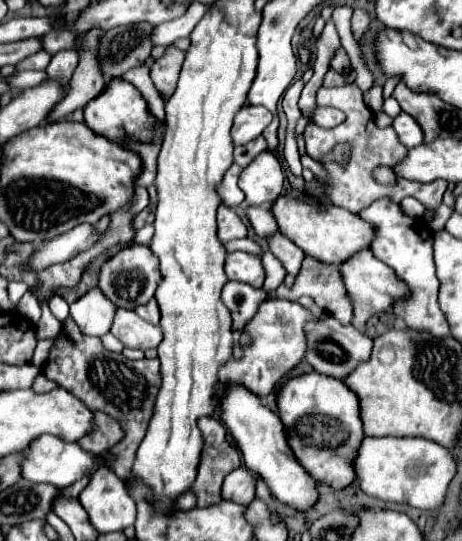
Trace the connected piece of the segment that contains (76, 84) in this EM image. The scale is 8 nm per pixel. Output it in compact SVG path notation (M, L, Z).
M100 29L88 31L84 37L84 49L80 53L80 63L74 71L74 77L70 79L70 85L64 93L64 97L54 105L50 115L46 117L48 121L62 121L66 115L70 115L76 109L82 109L88 101L98 97L104 89L104 79L98 69L96 61L96 47L98 47L98 37L102 35Z

